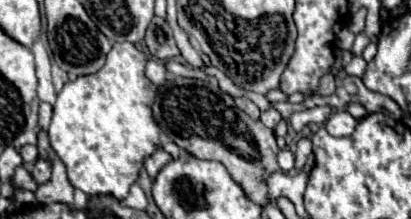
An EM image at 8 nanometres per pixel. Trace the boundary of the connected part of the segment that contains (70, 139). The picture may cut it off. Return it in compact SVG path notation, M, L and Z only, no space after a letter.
M114 43L106 65L96 75L84 75L76 81L68 81L58 93L48 137L52 149L66 165L68 181L74 189L82 189L92 197L112 195L122 201L128 195L130 185L138 179L144 157L160 145L158 127L152 119L152 95L156 95L156 87L144 75L144 65L146 57L132 43Z

